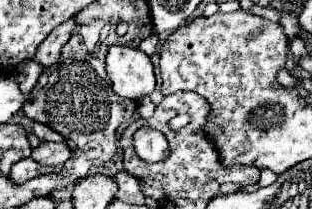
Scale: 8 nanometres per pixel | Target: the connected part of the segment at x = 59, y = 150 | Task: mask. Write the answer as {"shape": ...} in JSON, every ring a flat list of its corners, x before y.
{"shape":[[42,143,32,151,32,159,42,165,64,165,72,157,72,149,66,143]]}

